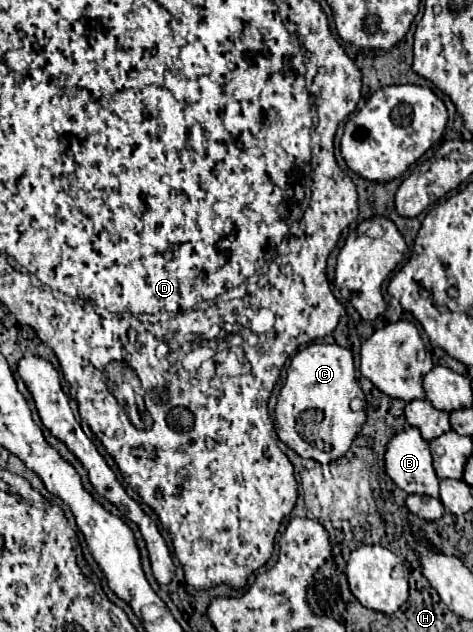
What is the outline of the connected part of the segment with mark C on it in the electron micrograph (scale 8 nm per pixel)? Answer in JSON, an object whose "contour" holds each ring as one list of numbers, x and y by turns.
{"contour":[[310,344,300,350,288,368,275,407,278,438,302,458,328,464,344,456,366,422,366,412,352,412,350,400,364,396,356,380,352,352,338,344]]}

